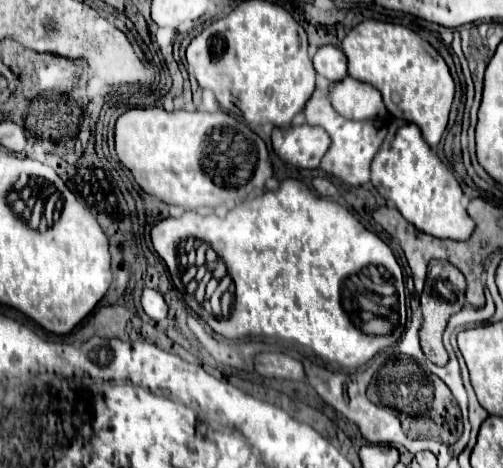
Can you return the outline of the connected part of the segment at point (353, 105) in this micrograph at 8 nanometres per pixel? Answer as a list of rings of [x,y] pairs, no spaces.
[[[344,77],[330,87],[328,99],[332,107],[348,119],[372,119],[378,115],[388,117],[386,107],[382,105],[382,95],[368,83],[360,83],[352,77]]]

